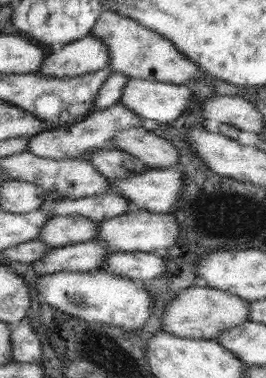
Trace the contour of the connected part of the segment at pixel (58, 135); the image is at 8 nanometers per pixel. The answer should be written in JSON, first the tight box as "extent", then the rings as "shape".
{"extent":[25,103,143,160],"shape":[[[115,103],[107,108],[92,110],[82,120],[77,120],[72,124],[53,127],[51,130],[37,133],[29,140],[25,151],[41,158],[53,160],[79,158],[79,155],[85,153],[85,151],[107,146],[107,142],[109,138],[113,138],[113,134],[117,134],[125,128],[141,127],[141,124],[143,124],[141,119],[135,111],[127,109],[121,103]]]}

